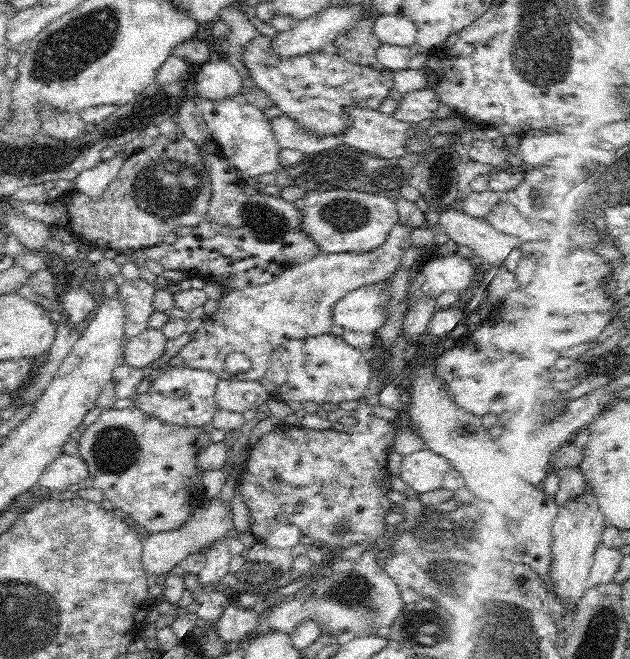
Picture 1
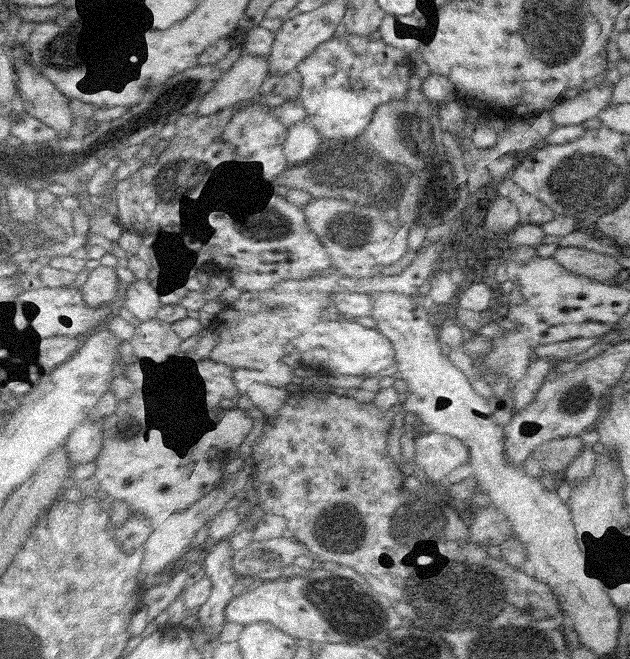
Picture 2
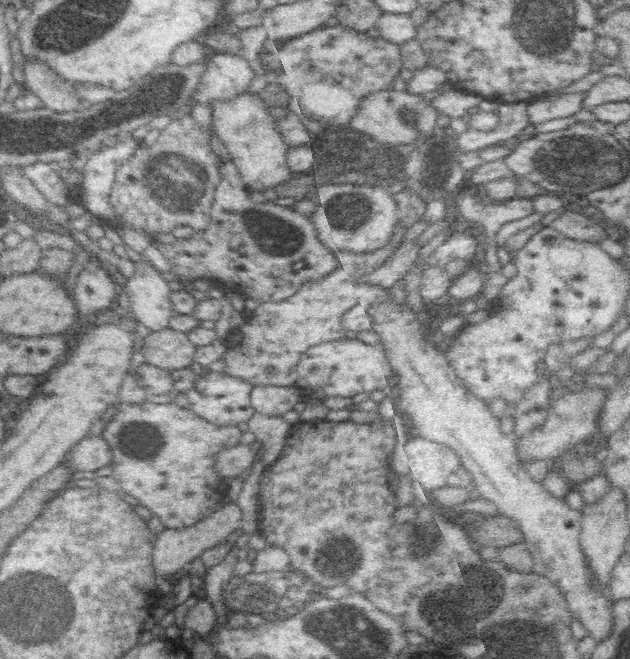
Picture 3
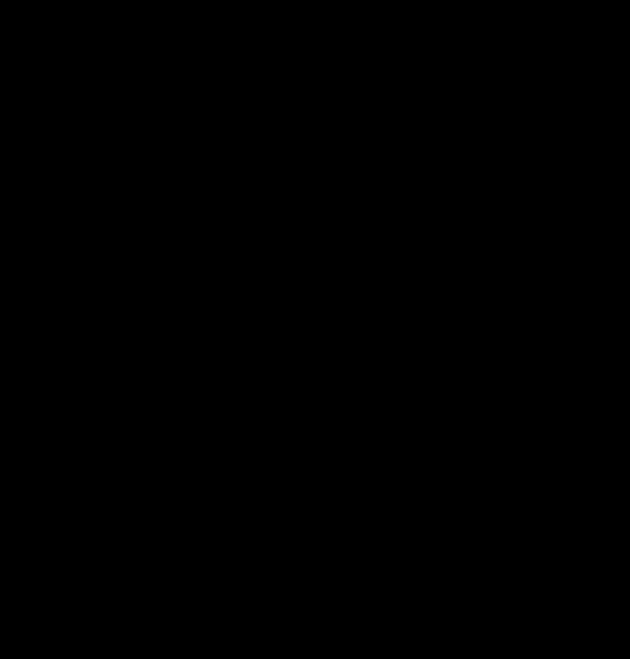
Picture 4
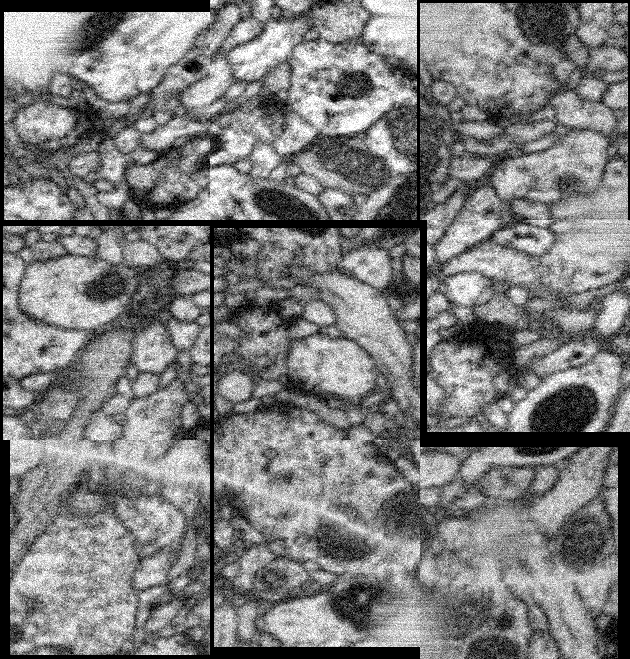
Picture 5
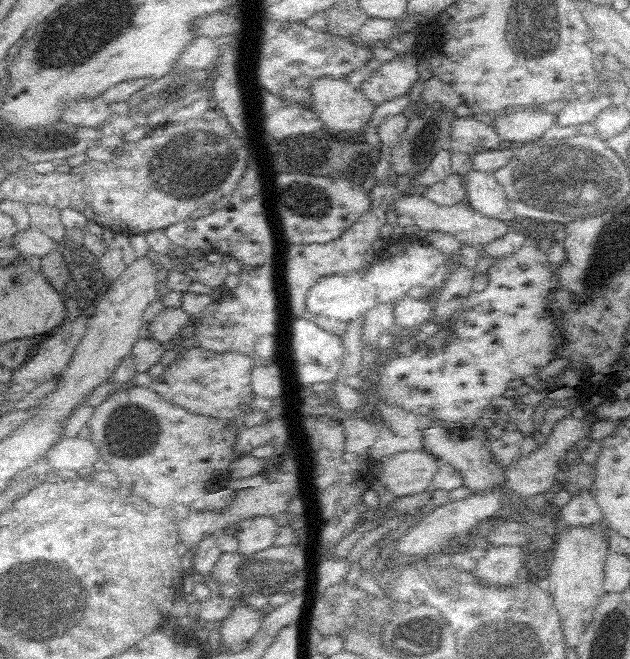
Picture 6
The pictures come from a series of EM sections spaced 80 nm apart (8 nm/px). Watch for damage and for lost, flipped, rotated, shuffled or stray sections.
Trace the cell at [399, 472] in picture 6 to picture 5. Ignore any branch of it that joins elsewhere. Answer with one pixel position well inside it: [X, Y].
[427, 469]

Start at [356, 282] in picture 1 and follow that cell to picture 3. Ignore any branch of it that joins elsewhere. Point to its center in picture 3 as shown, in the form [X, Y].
[265, 354]

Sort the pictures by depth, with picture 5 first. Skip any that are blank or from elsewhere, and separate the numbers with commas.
5, 2, 3, 1, 6

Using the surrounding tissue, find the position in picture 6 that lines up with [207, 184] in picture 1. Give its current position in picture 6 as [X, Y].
[239, 158]

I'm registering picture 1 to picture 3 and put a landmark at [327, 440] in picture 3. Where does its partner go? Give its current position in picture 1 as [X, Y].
[298, 444]

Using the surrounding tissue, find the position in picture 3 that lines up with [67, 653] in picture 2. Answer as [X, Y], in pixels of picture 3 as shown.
[80, 630]

